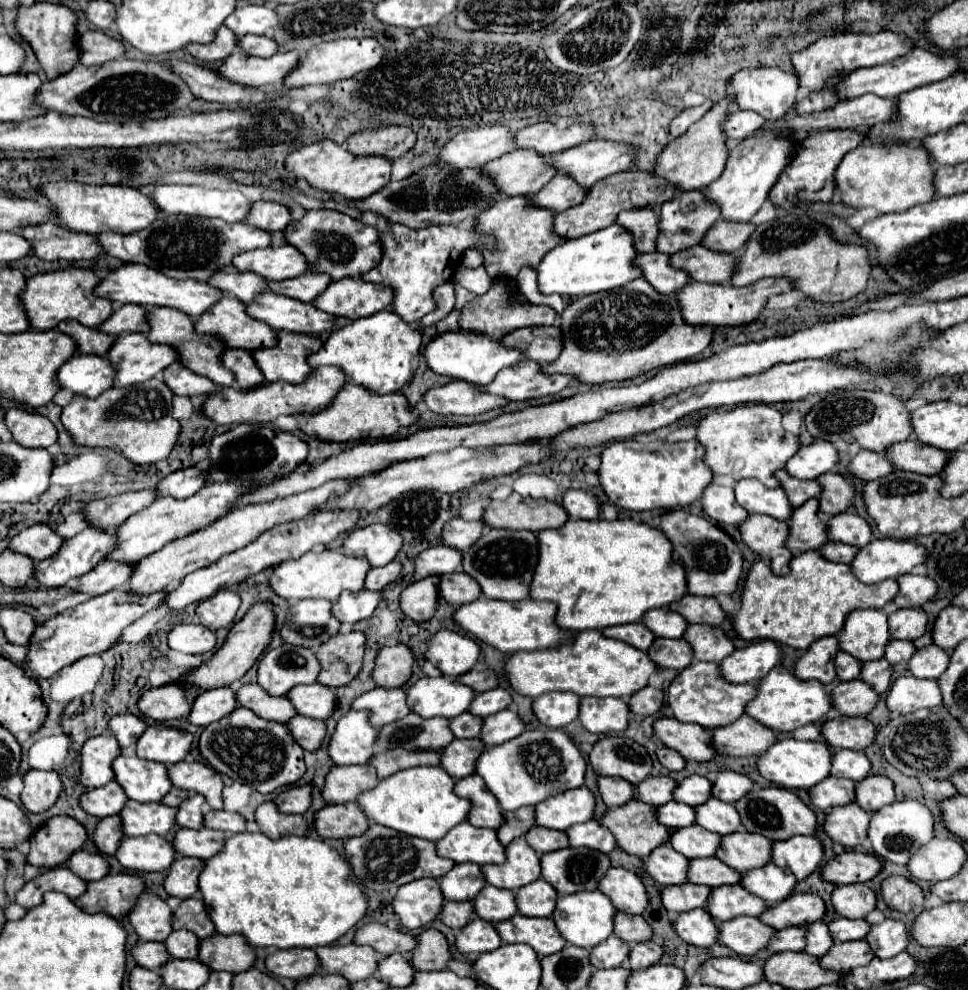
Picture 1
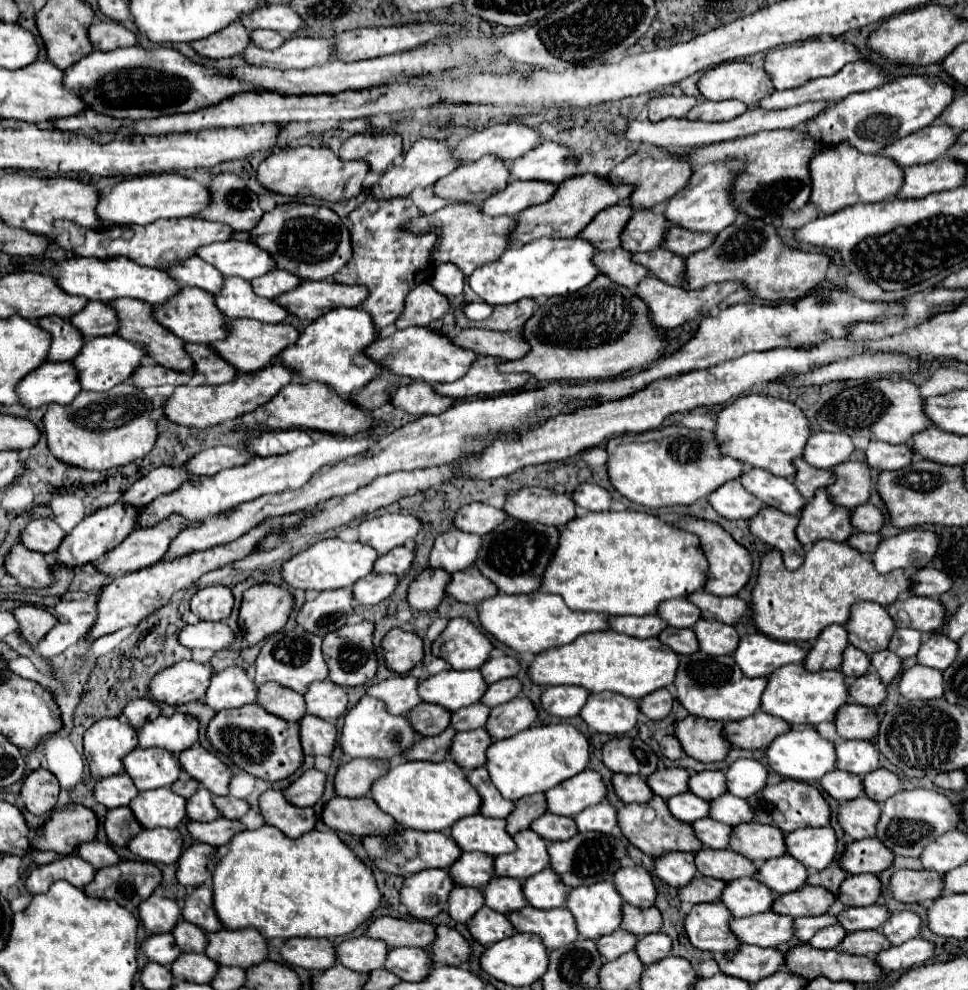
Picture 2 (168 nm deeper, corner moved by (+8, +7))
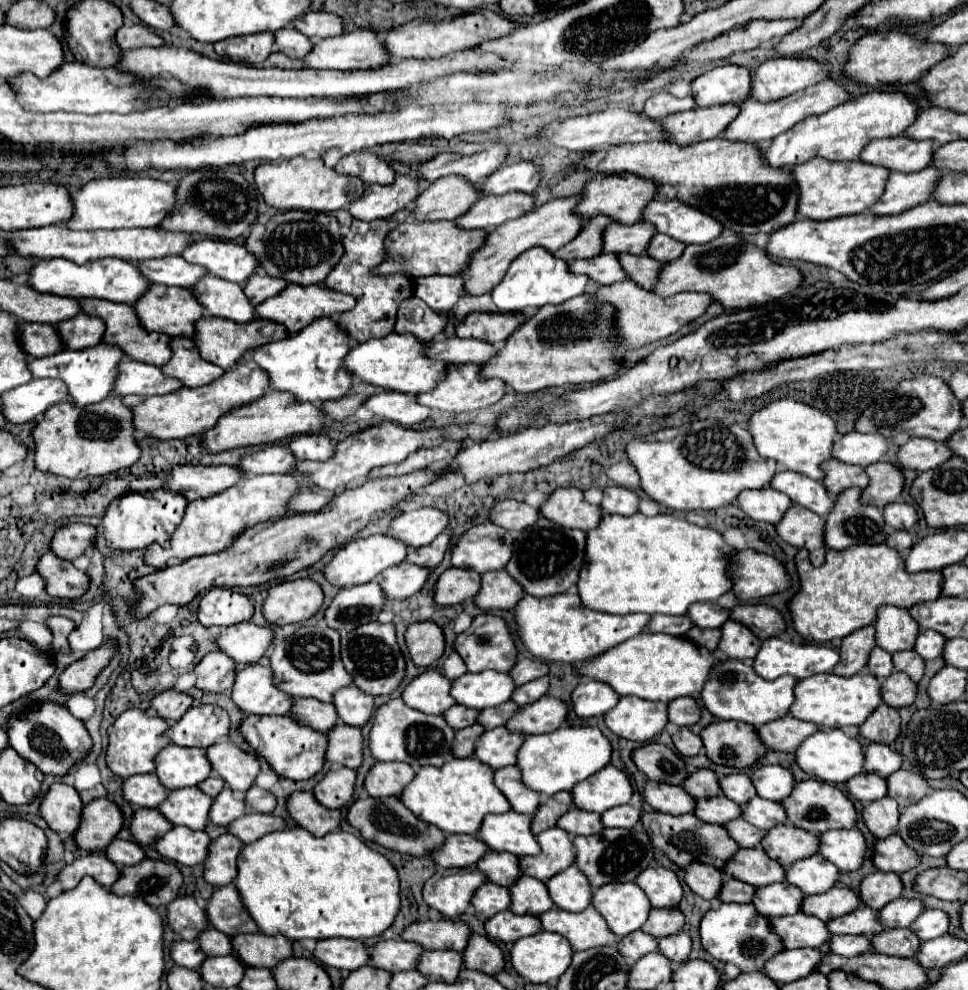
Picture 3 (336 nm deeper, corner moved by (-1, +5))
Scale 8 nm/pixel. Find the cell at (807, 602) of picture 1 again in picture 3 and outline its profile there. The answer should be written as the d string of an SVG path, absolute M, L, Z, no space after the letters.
M853 545L845 551L829 549L821 567L813 567L809 553L801 549L795 563L801 577L801 591L789 603L789 609L797 633L813 643L843 639L861 627L873 625L877 609L887 603L893 605L893 601L909 601L905 605L909 609L915 603L933 601L941 595L941 571L905 571L901 553L889 549L889 545Z

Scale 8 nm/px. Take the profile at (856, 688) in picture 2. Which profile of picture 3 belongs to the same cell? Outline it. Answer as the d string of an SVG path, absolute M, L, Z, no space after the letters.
M893 671L887 683L883 685L883 701L895 709L911 705L915 697L917 697L917 683L911 681L909 675L903 671Z

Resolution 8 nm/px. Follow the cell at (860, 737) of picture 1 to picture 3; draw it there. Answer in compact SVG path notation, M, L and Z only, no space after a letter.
M881 705L881 709L877 709L873 717L869 717L869 721L861 725L861 735L867 741L889 745L899 737L899 729L901 729L901 717L897 709L889 705Z

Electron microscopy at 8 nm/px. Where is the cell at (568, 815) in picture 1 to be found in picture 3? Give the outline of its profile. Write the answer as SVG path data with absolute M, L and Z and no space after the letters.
M607 765L593 777L577 783L571 793L579 809L603 813L605 809L611 809L615 805L629 803L633 795L633 785L623 771Z

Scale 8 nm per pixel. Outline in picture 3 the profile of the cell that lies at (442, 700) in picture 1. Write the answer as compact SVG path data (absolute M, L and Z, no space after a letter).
M485 671L485 673L465 673L453 681L451 695L457 703L473 709L489 709L511 699L517 685L509 673Z

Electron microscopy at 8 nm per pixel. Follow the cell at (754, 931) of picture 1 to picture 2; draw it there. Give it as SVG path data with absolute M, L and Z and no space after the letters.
M772 911L732 919L730 929L740 943L758 947L776 947L792 939L792 917L778 915Z

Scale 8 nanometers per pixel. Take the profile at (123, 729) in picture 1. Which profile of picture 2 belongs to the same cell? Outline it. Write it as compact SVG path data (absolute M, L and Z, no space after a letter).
M134 699L122 711L122 717L126 717L130 727L134 727L134 729L156 719L158 715L160 715L160 705L152 699Z

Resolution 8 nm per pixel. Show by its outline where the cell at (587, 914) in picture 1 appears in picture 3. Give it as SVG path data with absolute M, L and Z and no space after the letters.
M609 883L593 893L591 903L617 937L625 937L647 921L651 903L637 883Z

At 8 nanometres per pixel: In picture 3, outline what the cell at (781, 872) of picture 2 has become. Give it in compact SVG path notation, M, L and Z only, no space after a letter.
M813 855L793 863L787 869L787 881L797 885L805 895L817 895L829 891L839 877L839 869L825 861L821 855Z

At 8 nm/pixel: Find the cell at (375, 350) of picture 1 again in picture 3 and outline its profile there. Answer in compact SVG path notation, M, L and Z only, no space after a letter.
M331 317L315 319L303 331L283 339L251 349L243 361L255 361L259 369L263 369L269 377L269 387L275 391L287 391L295 397L295 401L309 401L313 405L321 405L329 399L339 399L351 389L351 377L341 367L345 353L349 353L349 335L337 327Z

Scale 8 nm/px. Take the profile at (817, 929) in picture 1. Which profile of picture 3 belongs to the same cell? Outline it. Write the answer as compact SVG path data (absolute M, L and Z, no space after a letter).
M833 935L829 941L829 949L843 957L857 957L859 953L873 951L871 939L865 935Z

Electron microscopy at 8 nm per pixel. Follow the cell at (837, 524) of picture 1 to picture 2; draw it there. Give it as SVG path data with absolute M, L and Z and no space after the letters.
M864 503L852 509L852 527L862 533L876 533L884 523L884 515L872 503Z

